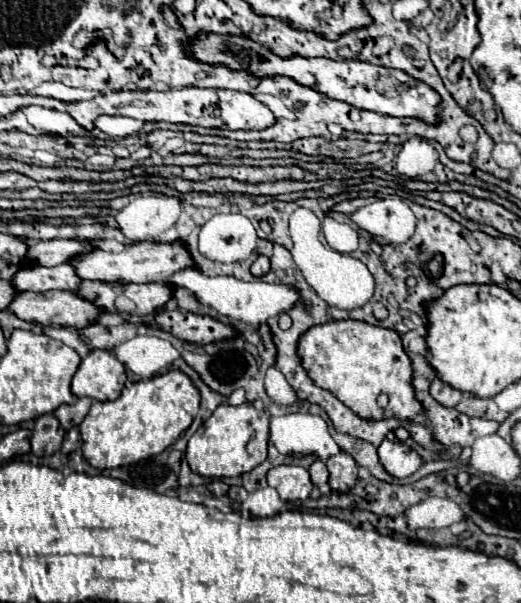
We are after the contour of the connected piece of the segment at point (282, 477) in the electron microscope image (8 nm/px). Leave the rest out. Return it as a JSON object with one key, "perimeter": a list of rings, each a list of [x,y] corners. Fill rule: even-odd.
{"perimeter":[[[276,466],[268,472],[268,484],[280,494],[280,500],[306,500],[312,492],[310,474],[302,466]]]}

